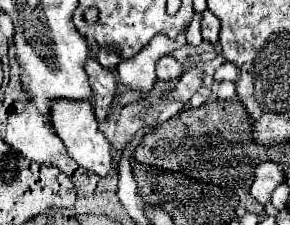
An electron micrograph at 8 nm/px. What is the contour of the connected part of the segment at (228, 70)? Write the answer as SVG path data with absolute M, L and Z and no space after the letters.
M223 63L217 71L215 71L215 81L235 81L239 75L237 67L231 63Z

